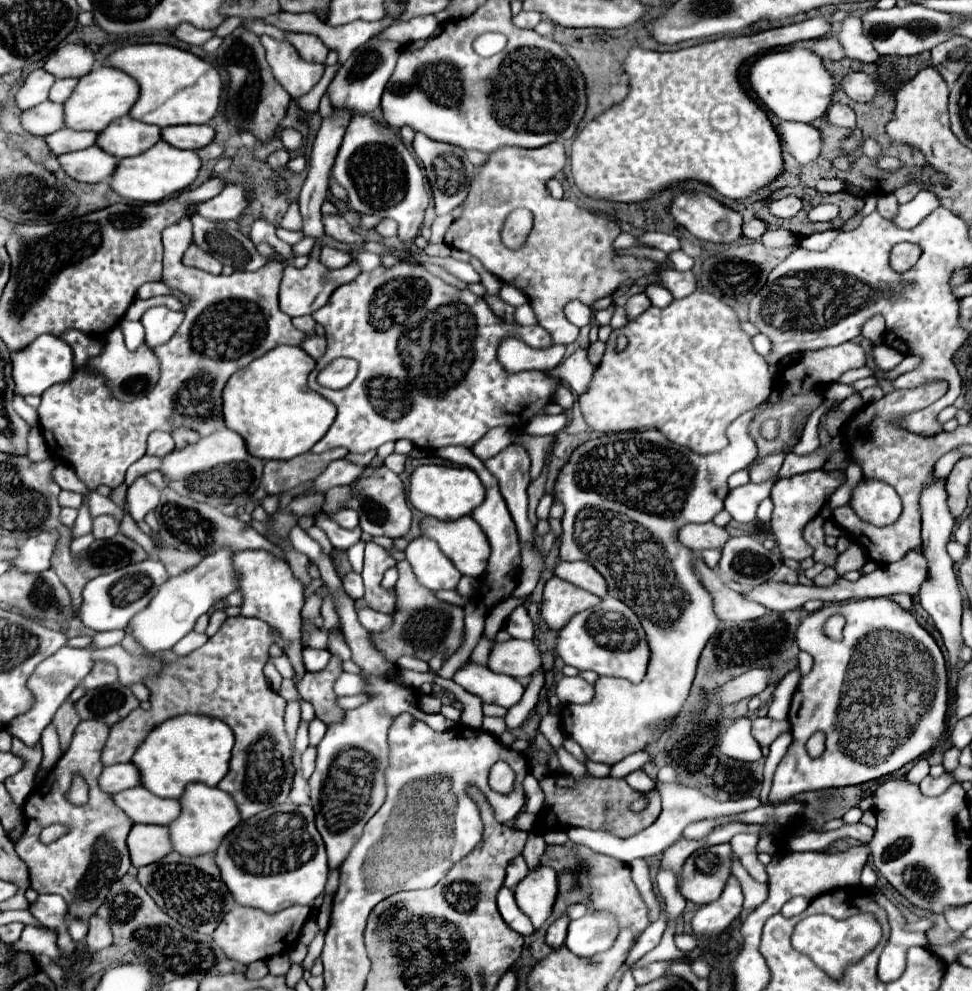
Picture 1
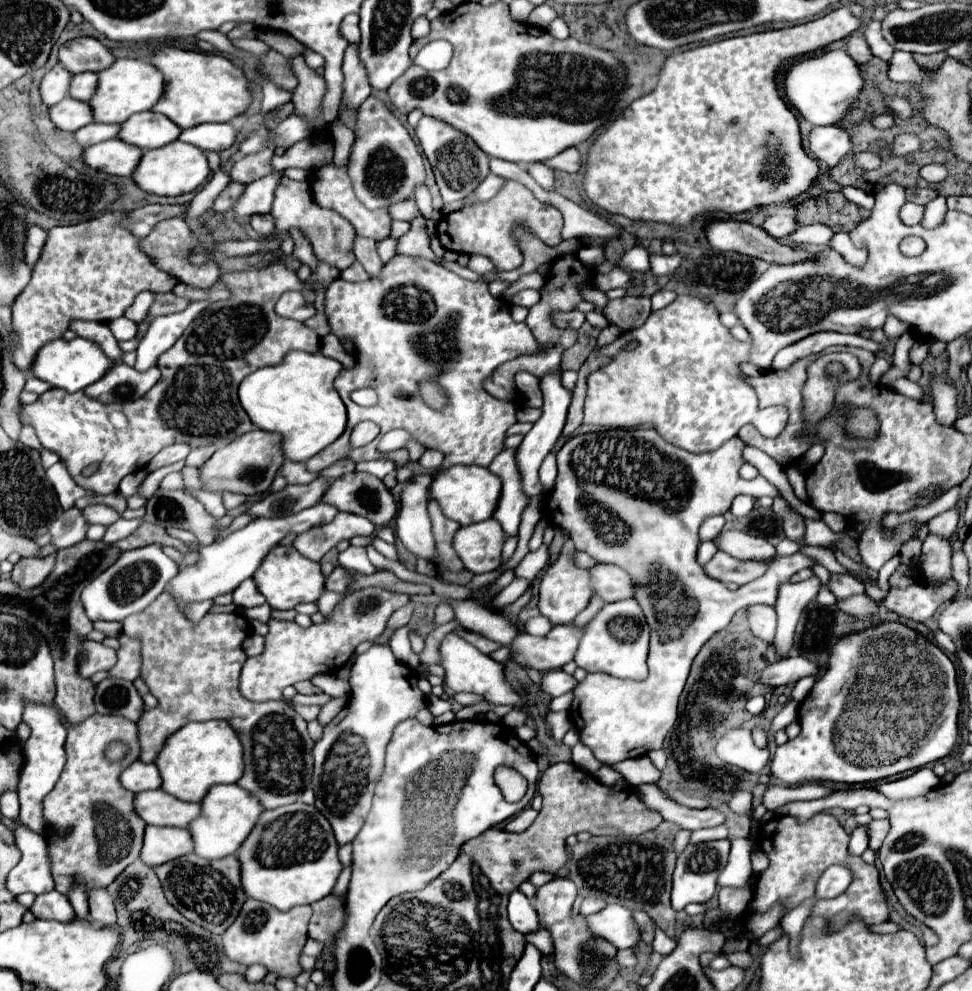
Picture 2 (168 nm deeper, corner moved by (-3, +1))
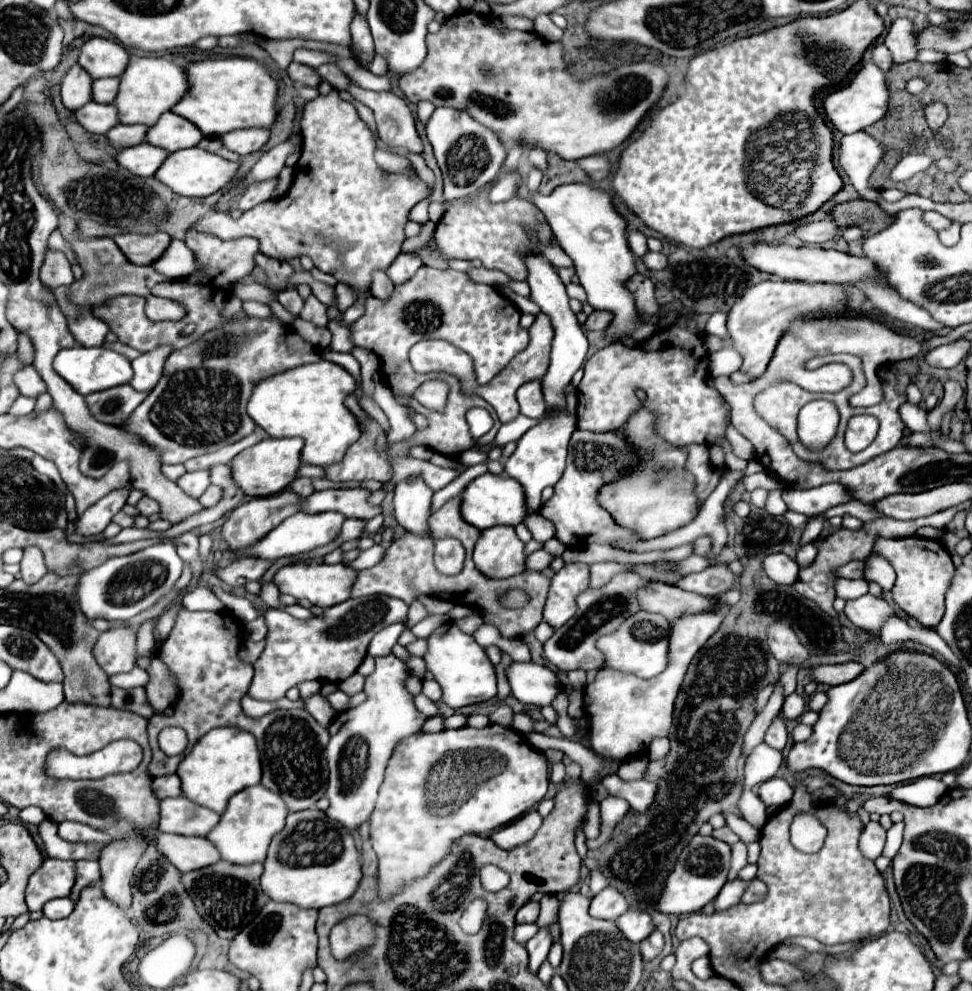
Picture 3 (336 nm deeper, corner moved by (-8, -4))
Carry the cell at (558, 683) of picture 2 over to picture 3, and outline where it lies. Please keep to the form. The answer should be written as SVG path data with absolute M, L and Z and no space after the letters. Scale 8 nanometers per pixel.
M511 661L509 667L505 669L511 693L517 701L527 703L527 705L551 705L557 693L561 691L561 683L557 675L545 667L537 665L533 661L519 663Z

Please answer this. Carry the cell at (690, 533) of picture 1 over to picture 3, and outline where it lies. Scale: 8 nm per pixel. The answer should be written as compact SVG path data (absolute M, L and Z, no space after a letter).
M785 553L767 555L763 559L763 569L775 583L781 583L781 585L793 585L799 575L799 565Z

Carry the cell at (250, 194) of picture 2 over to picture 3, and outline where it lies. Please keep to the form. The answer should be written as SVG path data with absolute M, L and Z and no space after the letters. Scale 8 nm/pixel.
M285 167L285 169L281 171L281 175L279 175L279 185L277 185L275 193L273 193L273 199L283 197L283 195L289 191L291 183L293 183L293 167Z

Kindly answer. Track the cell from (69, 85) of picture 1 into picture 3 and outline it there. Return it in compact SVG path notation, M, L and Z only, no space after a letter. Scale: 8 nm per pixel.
M119 77L97 79L93 83L93 99L97 103L113 103L117 97L117 89L119 89Z

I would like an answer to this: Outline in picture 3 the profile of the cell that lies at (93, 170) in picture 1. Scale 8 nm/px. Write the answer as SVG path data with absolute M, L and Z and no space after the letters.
M141 143L141 145L135 145L135 147L121 149L119 155L117 155L117 163L121 167L129 169L133 175L151 177L163 165L167 155L169 155L169 151L165 151L165 149L157 149L155 145Z

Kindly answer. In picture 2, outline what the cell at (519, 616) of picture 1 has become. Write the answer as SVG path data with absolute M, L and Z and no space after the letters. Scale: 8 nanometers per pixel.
M544 616L530 618L530 620L524 624L524 632L532 634L532 636L544 636L550 628L552 628L552 624L550 624L550 620L544 618Z

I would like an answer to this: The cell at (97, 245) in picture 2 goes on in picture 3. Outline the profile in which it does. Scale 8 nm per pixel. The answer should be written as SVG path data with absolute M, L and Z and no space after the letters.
M27 365L19 373L15 373L15 385L19 387L21 395L25 395L25 397L39 397L41 393L45 393L45 383L41 381L41 377L33 365Z

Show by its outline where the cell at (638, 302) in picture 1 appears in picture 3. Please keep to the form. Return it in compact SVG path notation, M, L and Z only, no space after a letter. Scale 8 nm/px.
M593 311L587 317L587 321L585 321L585 329L589 329L589 331L603 331L609 325L611 319L613 319L613 315L607 313L607 311Z

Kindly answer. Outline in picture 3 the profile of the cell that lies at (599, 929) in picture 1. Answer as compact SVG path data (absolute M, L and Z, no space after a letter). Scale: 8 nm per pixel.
M633 909L623 913L615 923L625 933L625 937L633 943L641 943L645 937L649 937L649 933L655 931L655 925L653 925L653 919L649 917L649 913L639 913Z

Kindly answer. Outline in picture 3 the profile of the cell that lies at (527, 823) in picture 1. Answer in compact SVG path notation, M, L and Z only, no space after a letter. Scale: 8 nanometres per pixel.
M529 811L529 813L521 815L517 821L497 829L489 839L495 841L495 845L501 849L515 849L515 847L531 841L531 837L535 837L541 823L543 823L543 817L537 811Z

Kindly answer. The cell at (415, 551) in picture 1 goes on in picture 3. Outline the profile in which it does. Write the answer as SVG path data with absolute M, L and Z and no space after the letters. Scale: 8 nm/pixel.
M407 477L397 483L393 507L397 523L411 533L427 535L427 519L431 511L433 491L423 477Z

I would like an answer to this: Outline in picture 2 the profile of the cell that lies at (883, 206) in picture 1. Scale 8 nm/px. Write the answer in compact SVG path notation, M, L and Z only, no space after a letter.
M906 202L900 208L900 220L904 220L904 224L918 224L922 220L922 212L924 212L924 206Z

